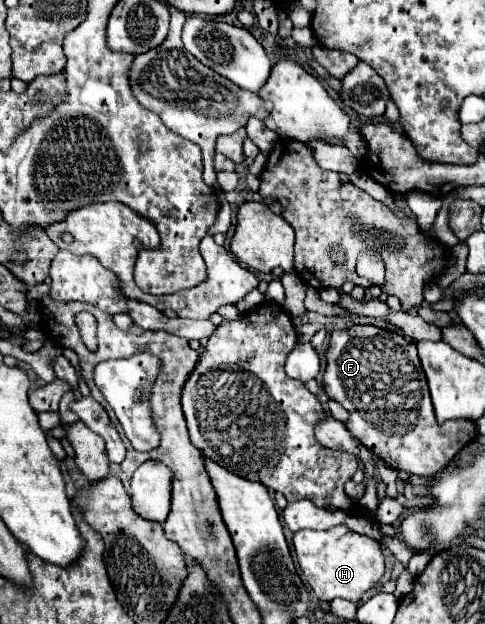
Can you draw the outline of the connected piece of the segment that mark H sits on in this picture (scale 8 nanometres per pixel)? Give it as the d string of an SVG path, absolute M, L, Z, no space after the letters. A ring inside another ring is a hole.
M345 524L333 526L329 530L299 530L293 536L293 546L309 586L323 602L329 602L333 598L359 602L365 592L377 586L385 572L379 542L349 530Z

